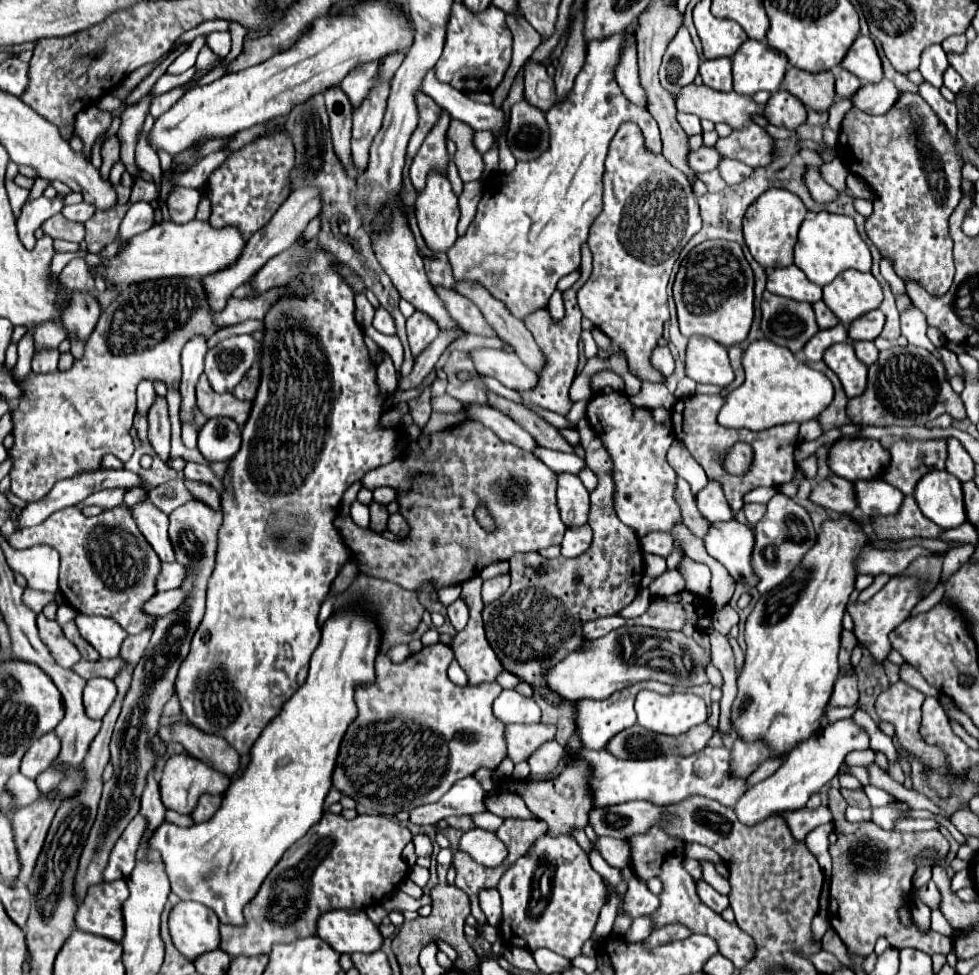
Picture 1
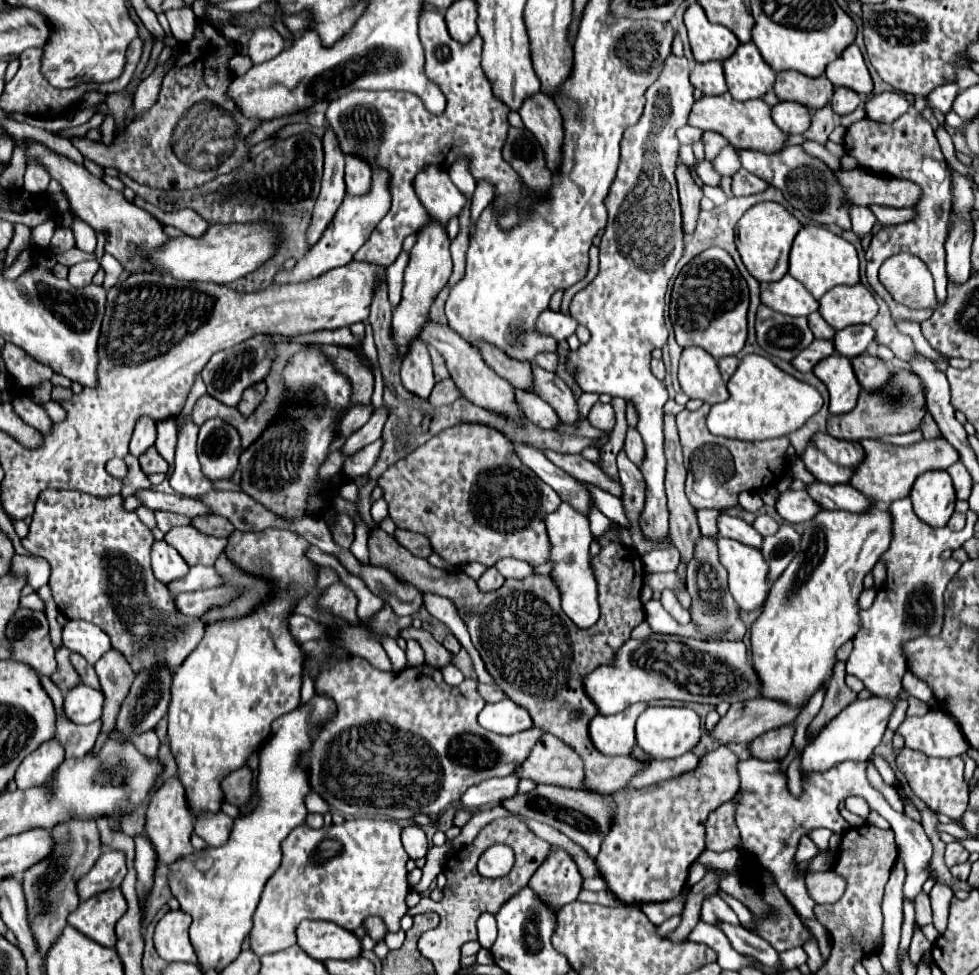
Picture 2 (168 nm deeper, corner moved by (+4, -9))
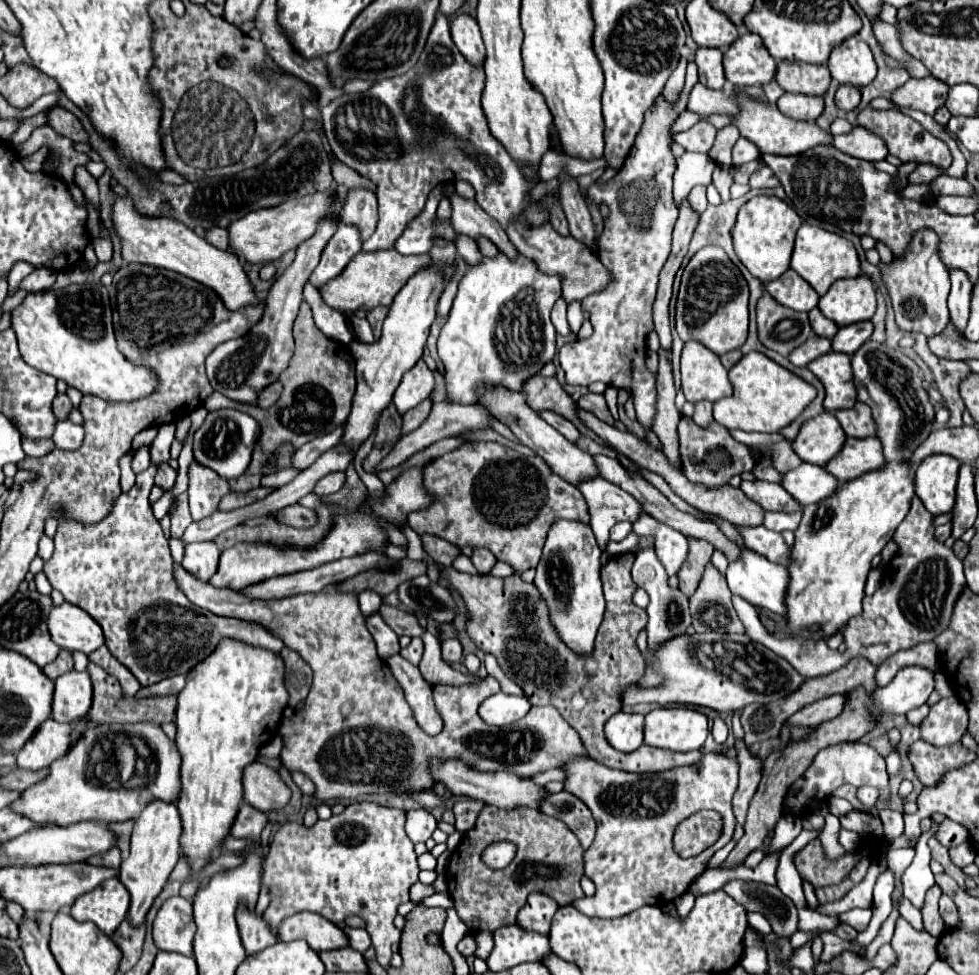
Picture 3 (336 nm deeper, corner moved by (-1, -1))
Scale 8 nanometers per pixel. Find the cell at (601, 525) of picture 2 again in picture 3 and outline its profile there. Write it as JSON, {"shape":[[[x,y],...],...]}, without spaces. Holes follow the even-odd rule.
{"shape":[[[623,521],[615,524],[609,533],[611,541],[619,542],[633,531],[633,524],[628,521]]]}

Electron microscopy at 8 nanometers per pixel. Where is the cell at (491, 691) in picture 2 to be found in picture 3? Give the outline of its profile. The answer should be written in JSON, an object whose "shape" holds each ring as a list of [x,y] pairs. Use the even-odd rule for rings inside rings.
{"shape":[[[425,633],[423,635],[423,643],[425,643],[425,653],[423,659],[419,663],[421,675],[425,677],[427,683],[437,685],[437,683],[445,683],[445,685],[477,685],[481,683],[483,677],[479,675],[463,675],[459,671],[455,671],[449,663],[445,663],[441,659],[441,643],[435,635]]]}

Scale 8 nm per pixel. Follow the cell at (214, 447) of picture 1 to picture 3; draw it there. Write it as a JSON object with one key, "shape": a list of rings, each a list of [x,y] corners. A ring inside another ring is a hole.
{"shape":[[[217,409],[207,415],[203,425],[195,431],[193,439],[193,457],[217,471],[225,479],[237,479],[249,465],[255,441],[259,437],[259,425],[253,417],[235,411],[235,409]]]}

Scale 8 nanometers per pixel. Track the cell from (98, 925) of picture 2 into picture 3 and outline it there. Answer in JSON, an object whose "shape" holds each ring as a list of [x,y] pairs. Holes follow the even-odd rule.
{"shape":[[[113,877],[87,895],[81,895],[73,903],[71,915],[77,921],[93,921],[105,935],[113,935],[113,931],[125,919],[129,905],[129,891],[117,877]]]}

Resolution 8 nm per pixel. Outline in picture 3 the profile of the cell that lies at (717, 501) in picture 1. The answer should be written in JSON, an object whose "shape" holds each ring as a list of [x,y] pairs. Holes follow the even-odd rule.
{"shape":[[[757,525],[757,527],[737,527],[737,531],[741,531],[743,543],[749,549],[753,549],[755,553],[765,555],[769,561],[775,561],[775,563],[781,563],[781,565],[789,563],[791,553],[789,553],[789,547],[785,545],[781,533],[769,531],[763,525]]]}

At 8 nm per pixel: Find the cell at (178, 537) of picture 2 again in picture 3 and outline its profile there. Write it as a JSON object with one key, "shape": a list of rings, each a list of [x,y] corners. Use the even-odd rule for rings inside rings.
{"shape":[[[215,541],[189,545],[189,547],[185,547],[183,565],[187,571],[191,571],[201,581],[209,581],[209,577],[217,571],[219,555],[221,555],[221,551],[215,545]]]}

